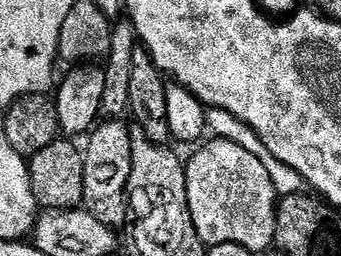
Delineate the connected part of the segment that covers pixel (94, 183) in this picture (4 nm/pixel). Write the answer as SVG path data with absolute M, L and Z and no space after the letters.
M105 120L100 123L88 135L89 143L83 146L85 156L85 171L83 172L83 209L95 217L96 220L102 221L104 225L112 228L127 222L127 193L128 177L131 174L131 156L132 156L132 136L130 127L125 127L126 123L121 120Z

